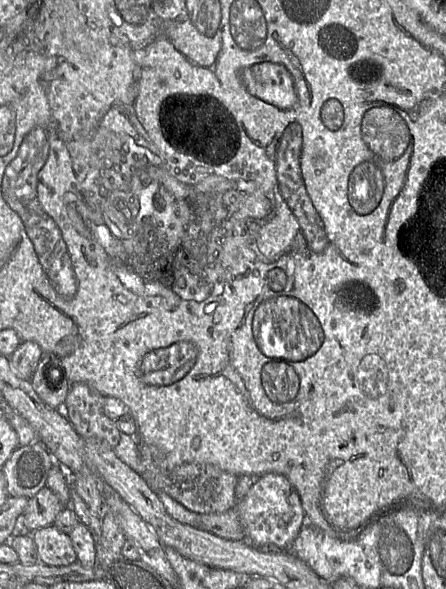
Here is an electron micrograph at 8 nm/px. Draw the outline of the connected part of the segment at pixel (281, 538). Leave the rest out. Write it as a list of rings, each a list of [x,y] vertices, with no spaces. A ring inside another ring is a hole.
[[[281,474],[259,477],[243,499],[234,507],[246,534],[246,540],[259,548],[289,549],[305,524],[300,496],[290,481]]]

